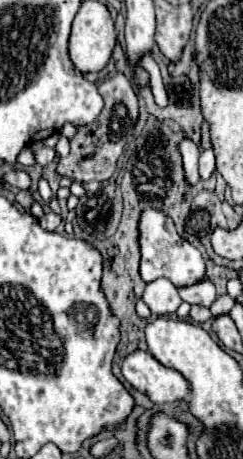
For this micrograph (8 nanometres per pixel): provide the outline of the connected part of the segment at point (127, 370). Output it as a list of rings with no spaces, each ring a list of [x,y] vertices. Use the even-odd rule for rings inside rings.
[[[133,351],[125,357],[121,367],[123,377],[153,403],[183,401],[191,389],[183,387],[183,375],[175,369],[163,367],[151,353]]]

